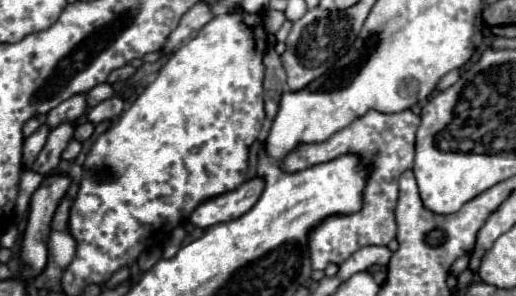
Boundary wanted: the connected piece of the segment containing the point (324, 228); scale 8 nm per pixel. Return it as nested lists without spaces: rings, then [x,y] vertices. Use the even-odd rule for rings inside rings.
[[[368,110],[368,114],[356,118],[356,122],[332,134],[326,142],[300,144],[290,154],[284,156],[280,168],[288,174],[306,170],[322,162],[330,162],[332,158],[344,154],[356,154],[360,164],[370,168],[362,194],[362,210],[354,214],[332,214],[322,222],[318,222],[318,226],[314,226],[308,232],[308,250],[314,270],[324,270],[330,262],[342,264],[356,250],[364,246],[386,246],[396,236],[394,208],[398,202],[398,178],[404,170],[412,168],[414,138],[418,126],[420,116],[412,114],[410,110],[402,110],[396,114],[382,114],[378,110]]]

